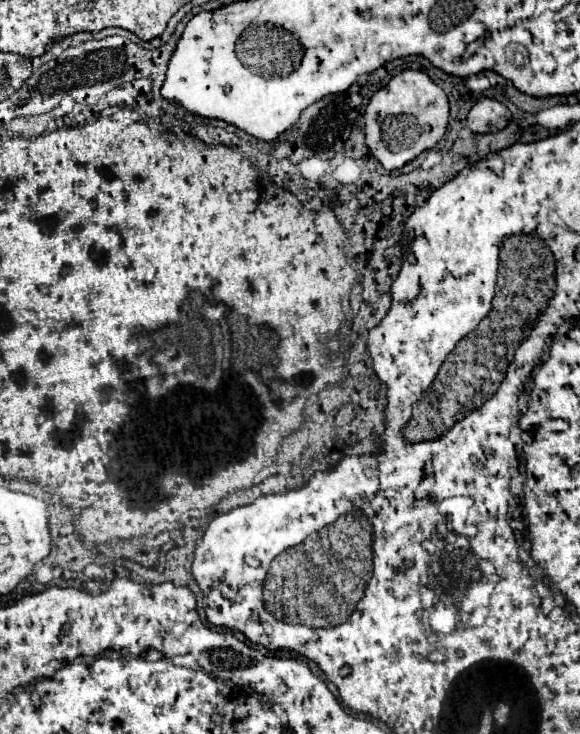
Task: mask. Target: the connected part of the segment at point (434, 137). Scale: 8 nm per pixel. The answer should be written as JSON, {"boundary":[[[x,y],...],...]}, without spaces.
{"boundary":[[[405,70],[375,92],[365,112],[365,140],[371,154],[385,170],[395,170],[411,162],[421,152],[433,148],[445,134],[449,120],[447,94],[419,70]]]}

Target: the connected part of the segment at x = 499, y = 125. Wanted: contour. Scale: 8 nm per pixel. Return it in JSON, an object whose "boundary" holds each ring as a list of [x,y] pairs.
{"boundary":[[[483,98],[467,114],[467,126],[475,134],[487,134],[487,132],[499,132],[507,126],[511,120],[511,112],[497,100]]]}

